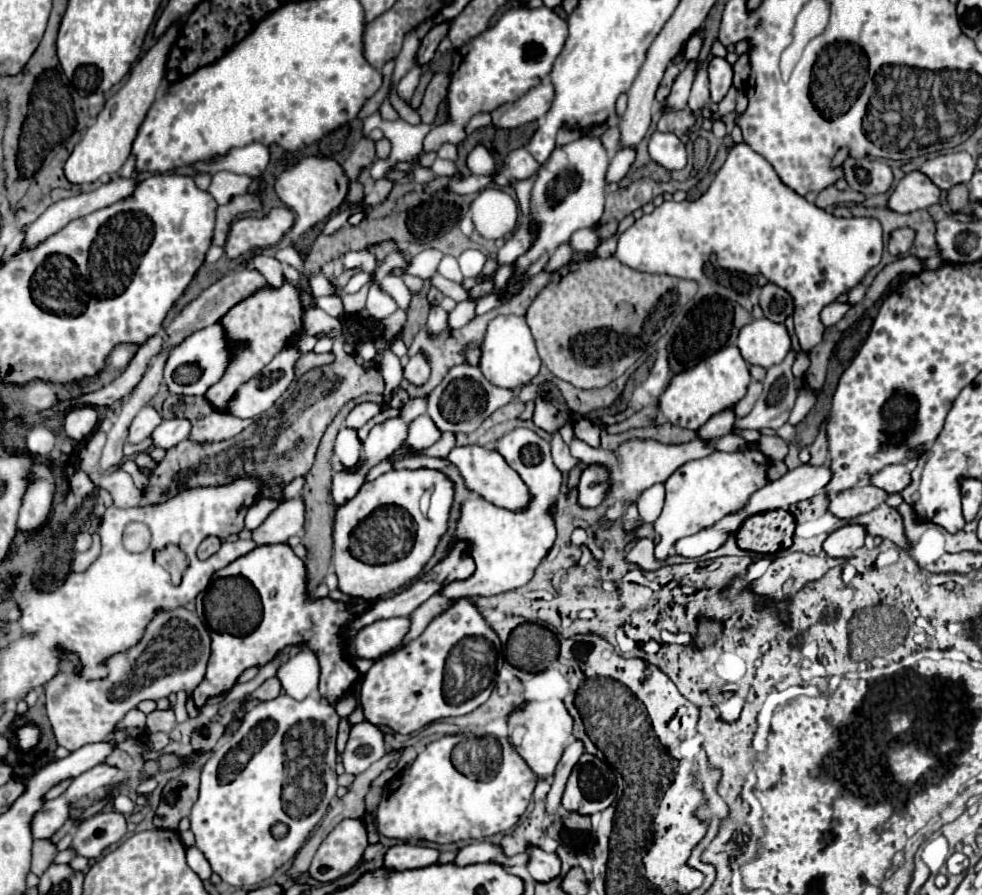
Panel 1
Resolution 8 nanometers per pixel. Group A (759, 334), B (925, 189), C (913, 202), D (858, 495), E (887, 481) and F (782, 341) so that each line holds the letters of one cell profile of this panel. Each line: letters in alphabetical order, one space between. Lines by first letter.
A F
B C
D
E

